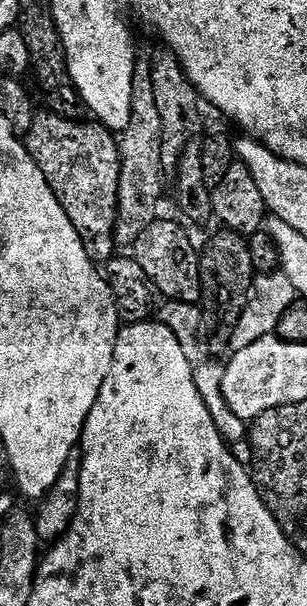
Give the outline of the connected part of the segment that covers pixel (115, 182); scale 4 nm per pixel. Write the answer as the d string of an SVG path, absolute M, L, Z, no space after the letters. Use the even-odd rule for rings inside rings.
M44 110L33 117L26 134L26 149L40 166L48 186L52 186L60 206L64 206L64 214L68 214L82 239L95 249L112 244L122 170L115 133L98 122L66 120L51 110Z

